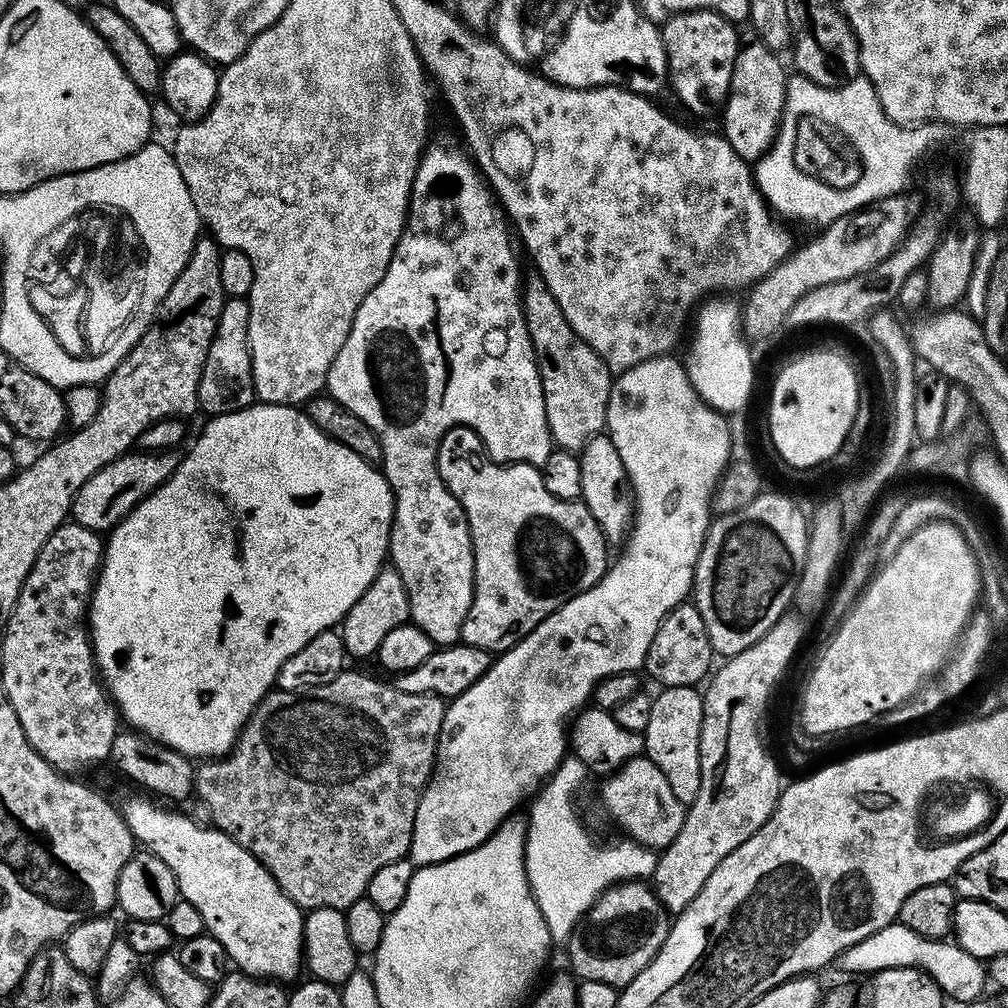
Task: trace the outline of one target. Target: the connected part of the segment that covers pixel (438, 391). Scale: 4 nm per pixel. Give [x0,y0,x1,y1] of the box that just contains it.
[326,144,554,646]

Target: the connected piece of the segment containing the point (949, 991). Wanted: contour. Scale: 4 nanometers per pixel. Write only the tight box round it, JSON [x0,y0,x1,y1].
[838,922,986,1004]

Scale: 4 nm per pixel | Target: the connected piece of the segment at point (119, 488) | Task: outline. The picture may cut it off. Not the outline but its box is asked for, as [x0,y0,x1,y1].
[71,450,181,533]

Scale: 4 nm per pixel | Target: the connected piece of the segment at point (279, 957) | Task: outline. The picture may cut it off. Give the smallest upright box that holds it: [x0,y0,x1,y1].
[122,794,305,982]

